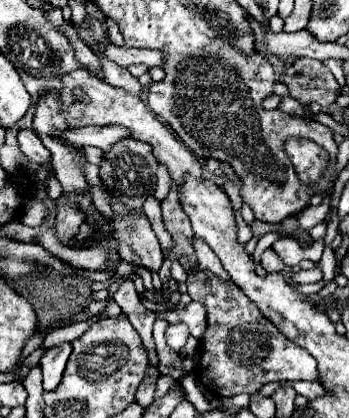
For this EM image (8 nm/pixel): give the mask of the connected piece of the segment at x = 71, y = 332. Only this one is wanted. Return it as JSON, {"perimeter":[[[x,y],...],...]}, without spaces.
{"perimeter":[[[92,316],[85,321],[67,325],[65,327],[54,329],[43,341],[41,347],[48,350],[53,346],[62,344],[63,342],[72,342],[74,339],[86,332],[100,318]]]}

